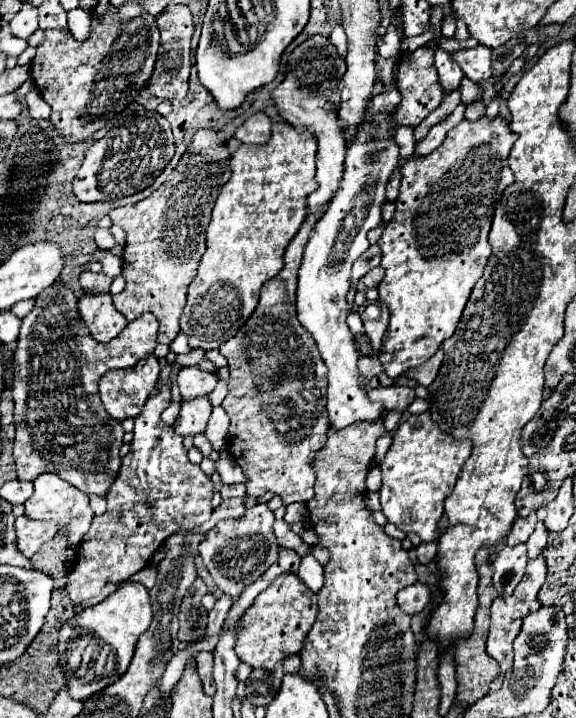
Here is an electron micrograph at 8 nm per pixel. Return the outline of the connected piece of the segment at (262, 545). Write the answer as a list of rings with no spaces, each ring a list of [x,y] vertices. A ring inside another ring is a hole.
[[[259,503],[245,509],[245,515],[239,519],[223,519],[221,525],[215,525],[199,545],[205,567],[209,569],[215,585],[237,599],[245,587],[249,587],[271,563],[277,561],[279,543],[273,533],[275,515],[267,503]]]

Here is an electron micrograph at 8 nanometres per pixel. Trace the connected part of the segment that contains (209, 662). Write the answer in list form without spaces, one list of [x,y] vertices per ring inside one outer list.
[[[211,651],[197,653],[195,661],[197,661],[197,671],[199,671],[199,677],[203,681],[205,693],[213,695],[215,693],[215,685],[213,685],[213,677],[211,677],[211,671],[213,671],[213,655],[211,655]]]

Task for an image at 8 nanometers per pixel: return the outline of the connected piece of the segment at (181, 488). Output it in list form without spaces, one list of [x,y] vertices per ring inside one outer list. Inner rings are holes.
[[[165,365],[159,371],[159,393],[149,397],[149,401],[145,401],[145,409],[141,409],[141,413],[135,417],[135,437],[131,441],[131,453],[123,457],[119,475],[107,493],[107,511],[93,519],[89,533],[79,545],[77,561],[73,571],[67,575],[65,587],[73,605],[83,605],[87,599],[97,597],[107,583],[121,583],[123,579],[133,577],[137,571],[147,567],[153,553],[165,543],[169,535],[181,529],[199,527],[211,517],[211,499],[215,493],[211,477],[205,475],[199,465],[189,461],[187,449],[183,447],[183,437],[161,421],[161,413],[171,401],[171,371],[173,365]]]

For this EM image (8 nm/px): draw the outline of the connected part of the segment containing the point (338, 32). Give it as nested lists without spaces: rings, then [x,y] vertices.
[[[335,25],[333,27],[333,31],[331,31],[331,43],[337,47],[337,51],[339,51],[339,55],[341,57],[345,57],[345,53],[347,53],[347,41],[345,41],[345,31],[339,27],[339,25]]]

